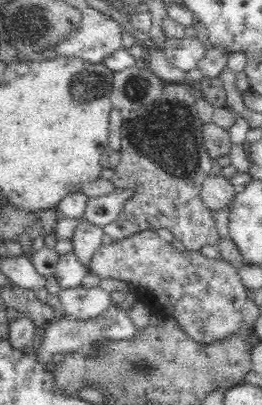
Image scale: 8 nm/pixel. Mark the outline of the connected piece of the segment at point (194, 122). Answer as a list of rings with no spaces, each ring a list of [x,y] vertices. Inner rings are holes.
[[[168,82],[164,85],[160,97],[150,105],[144,106],[141,113],[134,115],[127,109],[119,110],[123,119],[122,145],[119,149],[121,160],[113,169],[114,175],[111,182],[118,191],[130,190],[130,197],[122,205],[122,212],[116,221],[103,227],[105,235],[121,240],[138,231],[157,230],[161,227],[171,231],[175,239],[181,241],[185,249],[192,252],[200,252],[204,245],[215,246],[219,242],[221,237],[214,224],[212,212],[206,208],[199,196],[204,180],[210,175],[213,162],[204,146],[204,136],[202,136],[204,123],[195,107],[200,97],[202,97],[201,92],[197,92],[190,84]]]

